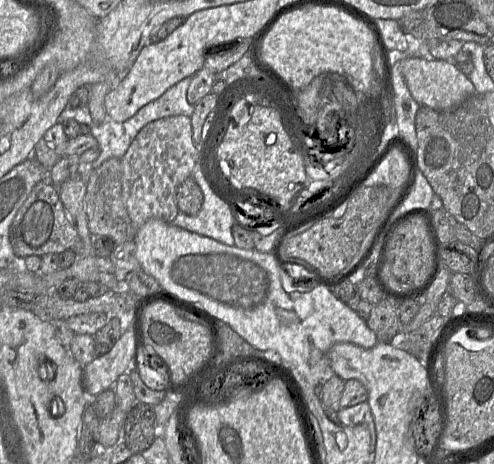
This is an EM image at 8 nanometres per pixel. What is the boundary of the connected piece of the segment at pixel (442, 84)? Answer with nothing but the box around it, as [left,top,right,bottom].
[397,57,476,111]

